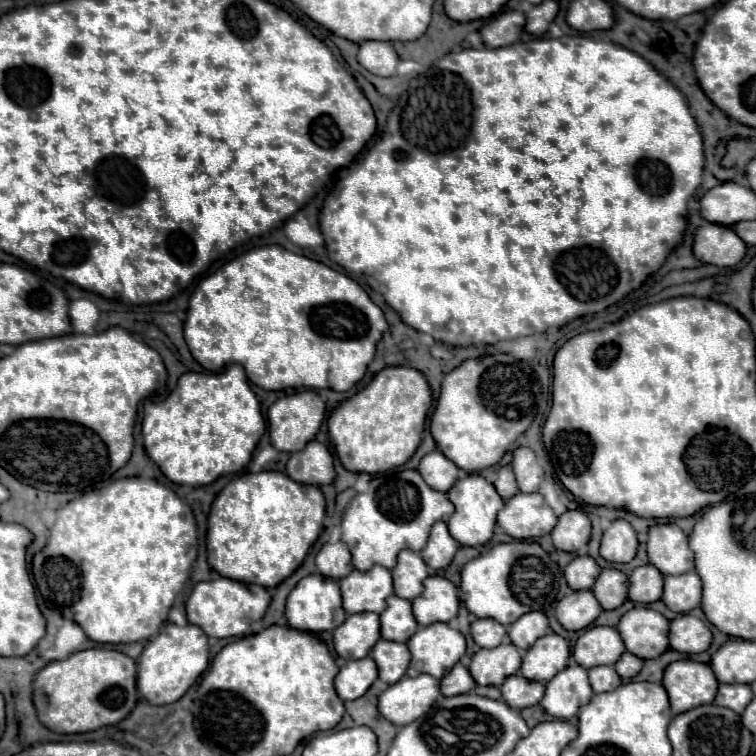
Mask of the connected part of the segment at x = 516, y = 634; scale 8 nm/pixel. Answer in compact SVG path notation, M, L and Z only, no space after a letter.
M530 611L508 627L510 641L522 651L530 649L534 641L546 633L548 633L548 619L542 611Z

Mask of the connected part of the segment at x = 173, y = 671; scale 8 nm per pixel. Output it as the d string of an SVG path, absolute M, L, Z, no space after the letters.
M164 623L160 633L148 641L148 645L144 647L144 651L138 659L138 691L150 705L174 703L196 683L196 679L204 673L206 667L208 667L208 637L206 637L206 633L196 625L180 627L174 623Z

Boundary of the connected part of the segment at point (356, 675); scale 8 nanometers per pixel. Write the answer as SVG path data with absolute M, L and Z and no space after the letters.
M364 657L358 661L348 661L336 675L334 687L343 702L352 701L362 697L366 689L376 681L376 677L378 677L378 671L376 671L374 659Z

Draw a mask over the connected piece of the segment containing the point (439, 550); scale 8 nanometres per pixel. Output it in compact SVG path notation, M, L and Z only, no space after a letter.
M444 521L434 523L430 531L430 539L426 543L426 565L430 569L442 569L448 567L454 553L458 551L458 543L448 533L448 527Z

